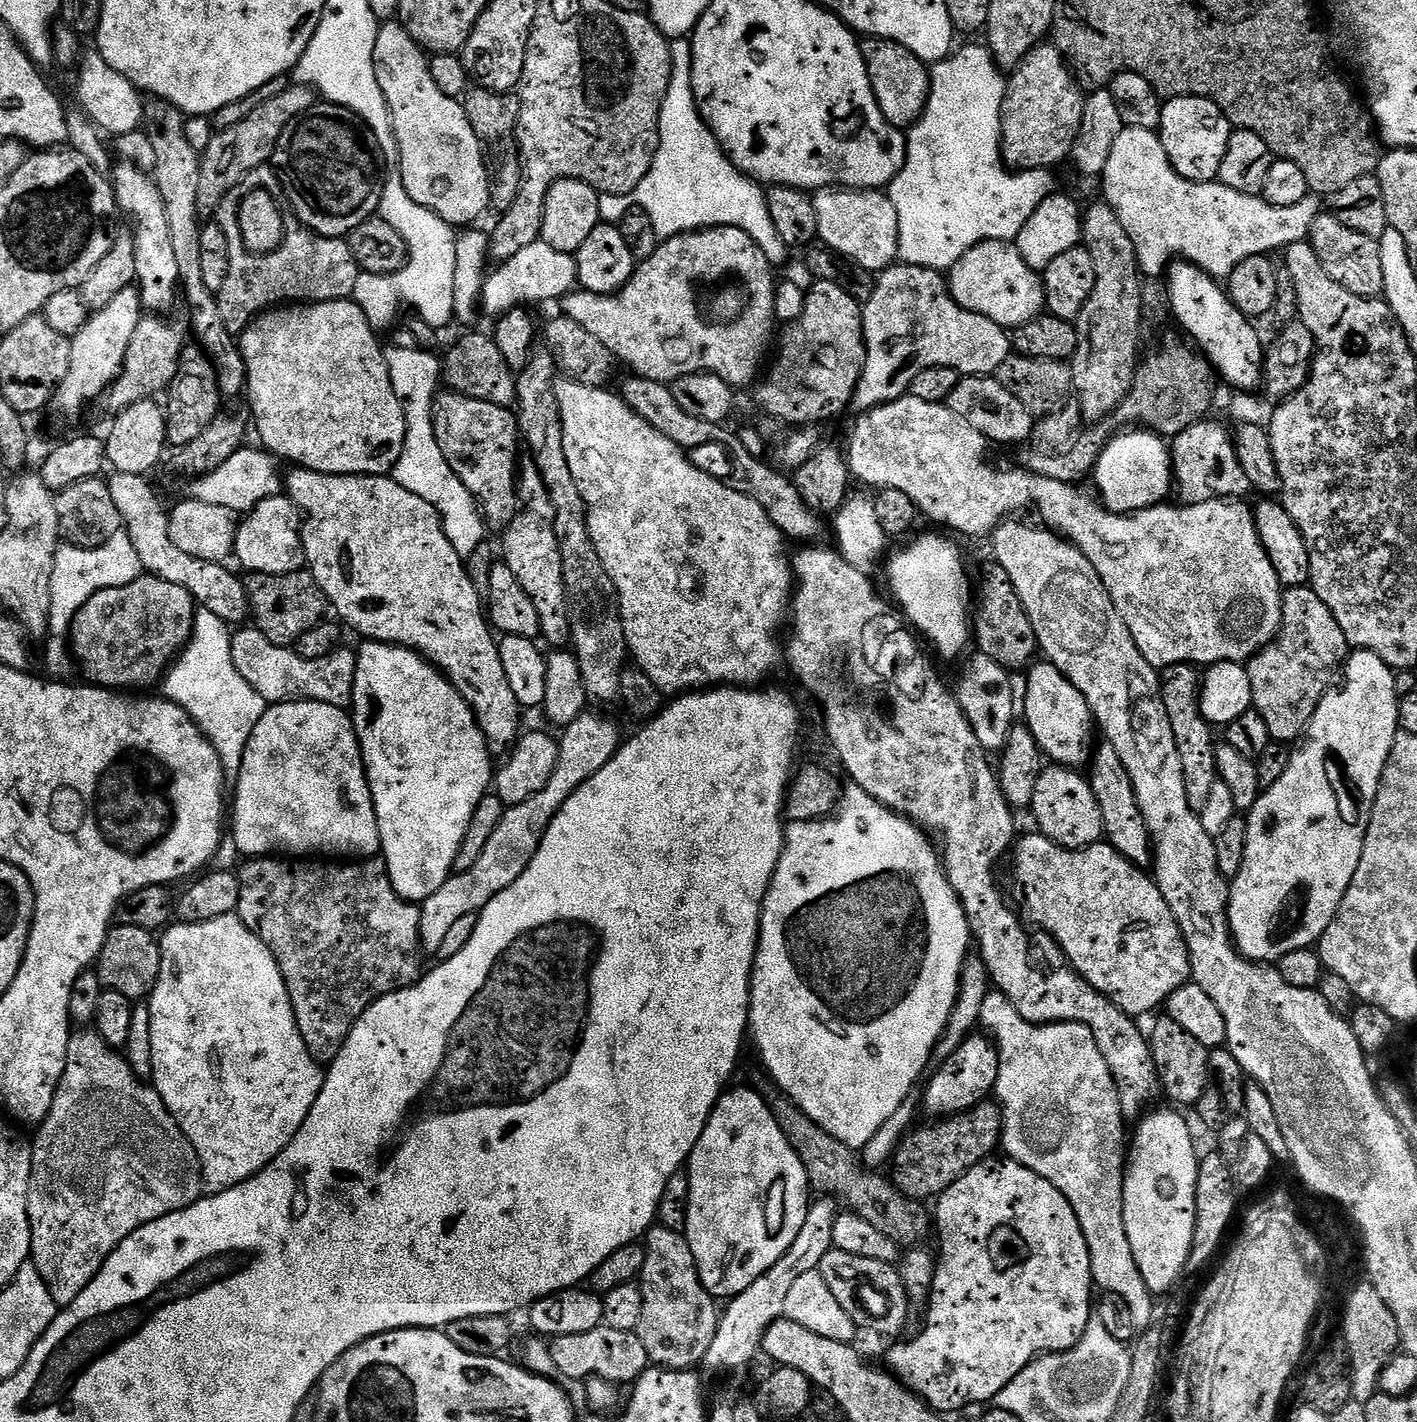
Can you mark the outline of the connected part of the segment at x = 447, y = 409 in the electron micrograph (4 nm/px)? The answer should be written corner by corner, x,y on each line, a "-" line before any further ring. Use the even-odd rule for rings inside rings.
444,390
432,405
432,425
448,465
480,505
487,527
508,528
520,506
516,455
520,452
520,444
522,448
522,433
517,413
512,408
469,400
459,392

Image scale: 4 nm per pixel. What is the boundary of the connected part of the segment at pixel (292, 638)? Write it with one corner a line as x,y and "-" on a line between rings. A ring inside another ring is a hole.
307,570
290,574
253,572
247,577
246,587
251,619
272,644
295,645
296,640
306,634
306,630
322,623
330,608
323,590

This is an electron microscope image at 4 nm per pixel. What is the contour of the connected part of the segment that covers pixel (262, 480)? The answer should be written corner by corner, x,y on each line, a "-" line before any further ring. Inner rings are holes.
245,446
234,454
234,458
222,462
222,466
218,466
216,470
195,477
191,481
191,499
210,502
210,506
226,506
234,514
247,514
258,506
258,502
281,495
282,472
280,476
280,468
276,465
279,464
277,457
256,448

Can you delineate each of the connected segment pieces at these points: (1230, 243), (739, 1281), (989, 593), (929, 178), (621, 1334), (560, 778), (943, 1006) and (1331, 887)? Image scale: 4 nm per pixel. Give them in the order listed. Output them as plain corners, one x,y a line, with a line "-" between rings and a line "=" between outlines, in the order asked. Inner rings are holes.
1124,127
1118,134
1118,142
1114,142
1110,162
1106,162
1103,180
1103,199
1111,204
1126,234
1130,234
1140,271
1145,277
1163,277
1169,265
1179,258
1196,264
1213,278
1226,278
1234,266
1238,266
1238,262
1246,262
1246,258
1276,254
1276,251
1287,250
1299,240
1308,240
1316,217
1322,212
1322,200
1316,194
1302,198
1298,206
1270,206
1260,196
1247,196
1219,182
1199,184
1196,180
1182,178
1172,169
1159,135
1150,128
=
731,1088
712,1108
708,1124
687,1158
688,1217
682,1225
702,1286
720,1302
742,1294
742,1290
762,1278
762,1274
790,1250
794,1238
798,1238
798,1230
802,1230
802,1222
806,1222
810,1207
808,1175
794,1146
790,1146
786,1134
782,1134
767,1099
752,1088
=
997,563
978,584
978,603
974,608
974,644
980,647
979,655
993,660
1005,670
1011,668
1027,669
1037,655
1038,645
1034,626
1030,626
1030,618
1018,598
1018,590
1014,590
1014,582
1010,582
1010,574
1002,570
=
970,44
964,47
958,54
959,50
941,61
937,61
932,73
932,95
928,98
928,105
924,113
920,115
917,124
907,129
906,139
908,142
908,153
906,162
902,170
892,179
890,185
890,195
894,202
894,210
898,210
898,246
900,247
899,259
906,264
922,266
923,268
935,268
937,270
951,269
953,264
962,258
974,246
978,246
987,240
1003,240
1005,242
1015,241
1018,235
1016,247
1022,254
1023,260
1032,269
1042,272
1046,266
1058,258
1058,254
1065,253
1066,250
1077,247
1082,240
1082,218
1080,209
1077,204
1066,196
1050,196
1052,187
1055,186
1056,180
1052,177
1053,173
1046,168
1026,168
1023,170
1010,170
1004,163
1002,120
1004,117
1004,98
1007,92
1007,81
1003,71
996,65
992,56
992,51
987,45
=
601,1326
586,1330
586,1334
553,1336
549,1344
552,1344
548,1352
552,1355
553,1366
568,1380
586,1382
598,1376
617,1386
625,1386
624,1384
628,1383
631,1385
639,1380
641,1374
650,1366
646,1346
642,1346
642,1338
638,1338
635,1332
626,1330
=
585,710
581,716
574,718
574,722
570,722
563,729
564,737
561,735
558,740
560,754
554,774
550,774
550,782
546,782
546,786
542,786
542,790
538,790
538,794
526,798
526,802
518,802
505,807
502,822
498,822
494,834
490,834
490,842
486,842
482,854
478,854
478,862
474,862
474,866
470,866
470,870
456,872
449,876
446,882
442,882
442,886
438,886
438,890
434,890
434,894
430,894
430,898
426,898
419,905
420,946
425,953
439,954
446,934
461,918
480,913
498,893
506,890
506,886
510,886
514,882
518,882
518,878
522,878
522,874
526,870
526,866
530,866
550,822
558,814
558,810
562,810
566,798
570,798
570,794
574,794
578,790
578,786
582,786
582,782
586,782
591,776
598,774
598,770
602,770
602,766
606,766
606,762
610,762
610,758
614,758
614,754
622,747
619,726
610,717
592,711
=
855,786
845,787
835,814
822,820
794,820
787,825
784,851
780,853
776,873
772,875
772,885
768,887
760,909
760,943
756,945
756,966
752,970
748,1009
751,1039
752,1036
756,1039
760,1060
772,1075
771,1083
789,1100
793,1100
815,1124
822,1126
822,1130
838,1138
838,1142
857,1150
863,1150
870,1138
878,1134
886,1118
890,1118
890,1114
894,1114
894,1110
898,1110
898,1106
913,1095
912,1087
916,1079
925,1075
924,1067
928,1059
933,1059
936,1046
944,1035
944,1027
952,1016
960,989
960,971
970,952
967,916
955,890
951,888
937,849
936,852
932,849
927,838
908,817
893,812
872,798
866,790
=
1353,651
1343,665
1342,679
1339,681
1340,688
1333,687
1328,691
1322,698
1318,710
1314,710
1312,721
1308,723
1306,729
1306,739
1299,745
1300,749
1295,749
1292,752
1290,762
1286,766
1286,774
1282,774
1282,778
1278,778
1278,782
1267,785
1261,791
1260,797
1254,802
1254,806
1247,809
1246,854
1242,858
1242,866
1238,870
1238,874
1231,877
1228,889
1228,928
1232,932
1236,947
1240,949
1240,954
1245,956
1247,960
1275,962
1281,960
1286,954
1290,954
1290,950
1312,948
1336,917
1342,898
1354,878
1354,870
1358,870
1358,862
1362,858
1364,835
1372,813
1372,803
1376,800
1382,770
1386,766
1388,754
1394,746
1400,728
1400,719
1398,718
1400,696
1398,691
1396,692
1396,676
1397,673
1389,668
1386,662
1382,662
1382,658
1378,658
1378,654

